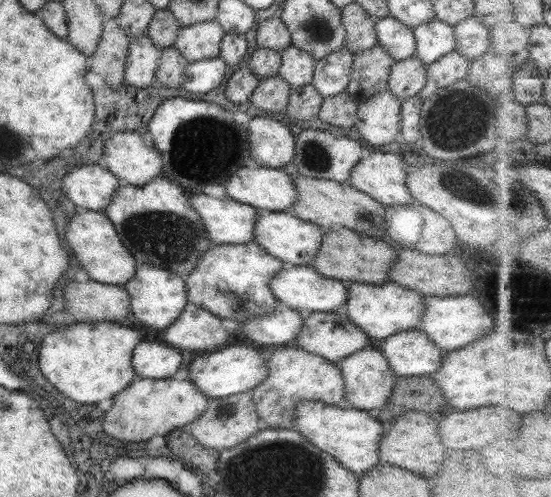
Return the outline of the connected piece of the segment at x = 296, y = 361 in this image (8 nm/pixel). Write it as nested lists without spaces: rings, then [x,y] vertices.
[[[282,346],[266,359],[268,375],[250,390],[256,414],[268,428],[295,428],[294,413],[300,401],[318,401],[326,405],[345,406],[344,382],[335,363],[293,346]]]

